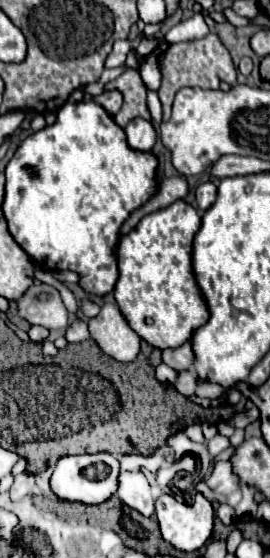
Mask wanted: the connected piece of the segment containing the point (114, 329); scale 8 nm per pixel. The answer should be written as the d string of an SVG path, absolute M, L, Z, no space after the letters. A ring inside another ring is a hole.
M106 303L100 315L88 321L92 339L100 349L122 363L132 363L140 353L140 337L132 331L122 311L114 303Z

